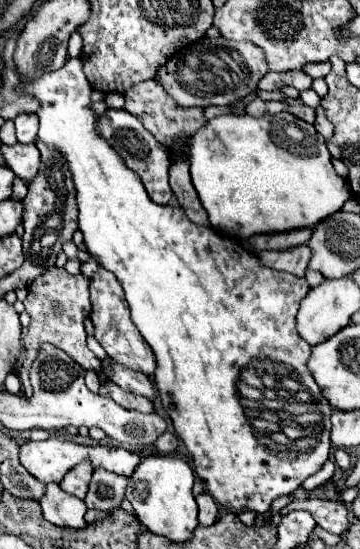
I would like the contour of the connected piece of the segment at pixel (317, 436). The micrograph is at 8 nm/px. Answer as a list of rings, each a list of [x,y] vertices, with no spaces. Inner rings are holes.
[[[69,58],[63,68],[43,74],[39,80],[25,82],[21,90],[41,100],[37,112],[41,120],[39,138],[67,160],[77,188],[79,230],[85,236],[85,246],[123,286],[131,320],[157,360],[155,384],[163,408],[173,420],[175,434],[193,458],[195,474],[205,484],[205,490],[229,512],[241,512],[245,508],[259,514],[267,512],[275,498],[295,492],[305,478],[321,470],[331,452],[329,434],[333,410],[307,370],[311,346],[295,330],[299,304],[311,290],[307,280],[259,266],[259,258],[253,252],[237,240],[217,234],[213,228],[193,224],[181,206],[153,204],[139,176],[95,132],[97,116],[89,108],[91,86],[79,58]],[[255,358],[269,358],[291,366],[299,382],[313,394],[311,414],[295,416],[291,410],[271,410],[275,406],[269,404],[265,408],[263,396],[237,378]]]

